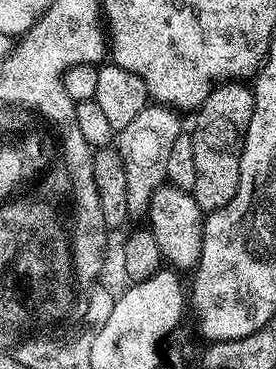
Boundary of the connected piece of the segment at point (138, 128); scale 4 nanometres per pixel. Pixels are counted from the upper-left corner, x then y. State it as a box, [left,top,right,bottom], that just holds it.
[115,103,183,214]

